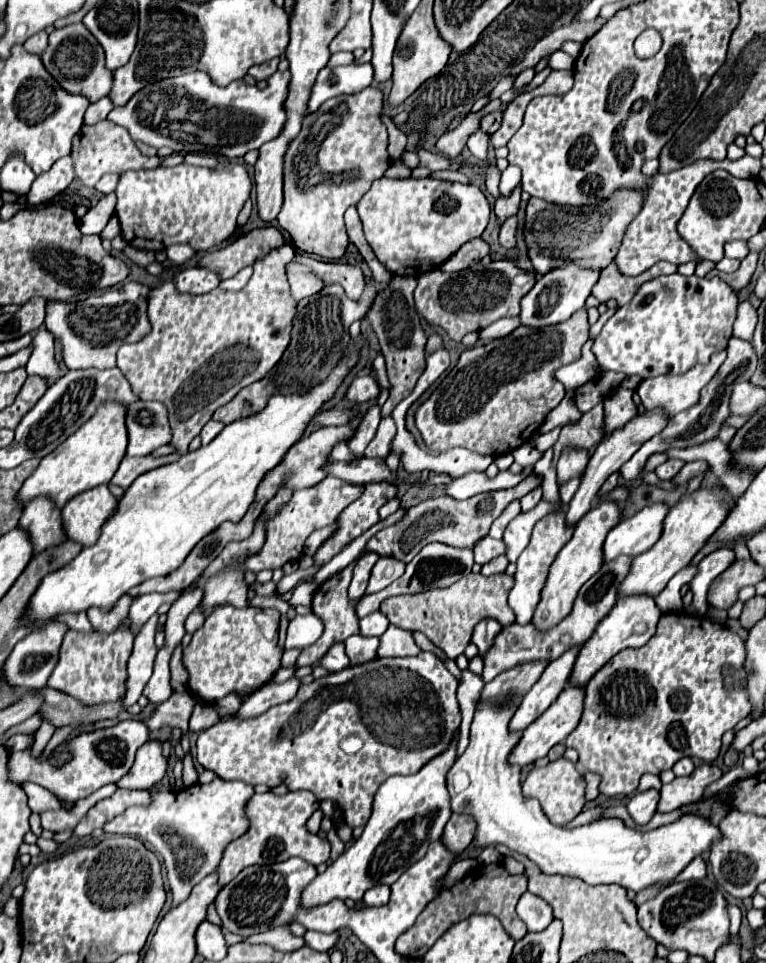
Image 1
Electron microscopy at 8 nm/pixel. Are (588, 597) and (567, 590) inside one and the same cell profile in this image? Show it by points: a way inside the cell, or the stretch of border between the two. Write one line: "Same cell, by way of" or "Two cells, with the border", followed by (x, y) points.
Two cells, with the border (554, 628), (570, 614), (574, 599), (577, 597), (581, 586), (591, 576), (594, 576), (604, 563)

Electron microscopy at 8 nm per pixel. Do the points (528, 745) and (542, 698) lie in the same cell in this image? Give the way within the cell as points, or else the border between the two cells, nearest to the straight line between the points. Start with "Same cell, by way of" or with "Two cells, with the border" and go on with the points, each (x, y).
Two cells, with the border (522, 731), (539, 718), (557, 700), (562, 691), (567, 688)

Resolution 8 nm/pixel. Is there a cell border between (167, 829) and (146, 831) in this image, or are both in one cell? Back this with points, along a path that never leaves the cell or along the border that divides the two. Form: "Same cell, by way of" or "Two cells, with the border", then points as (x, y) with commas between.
Same cell, by way of (155, 824)

